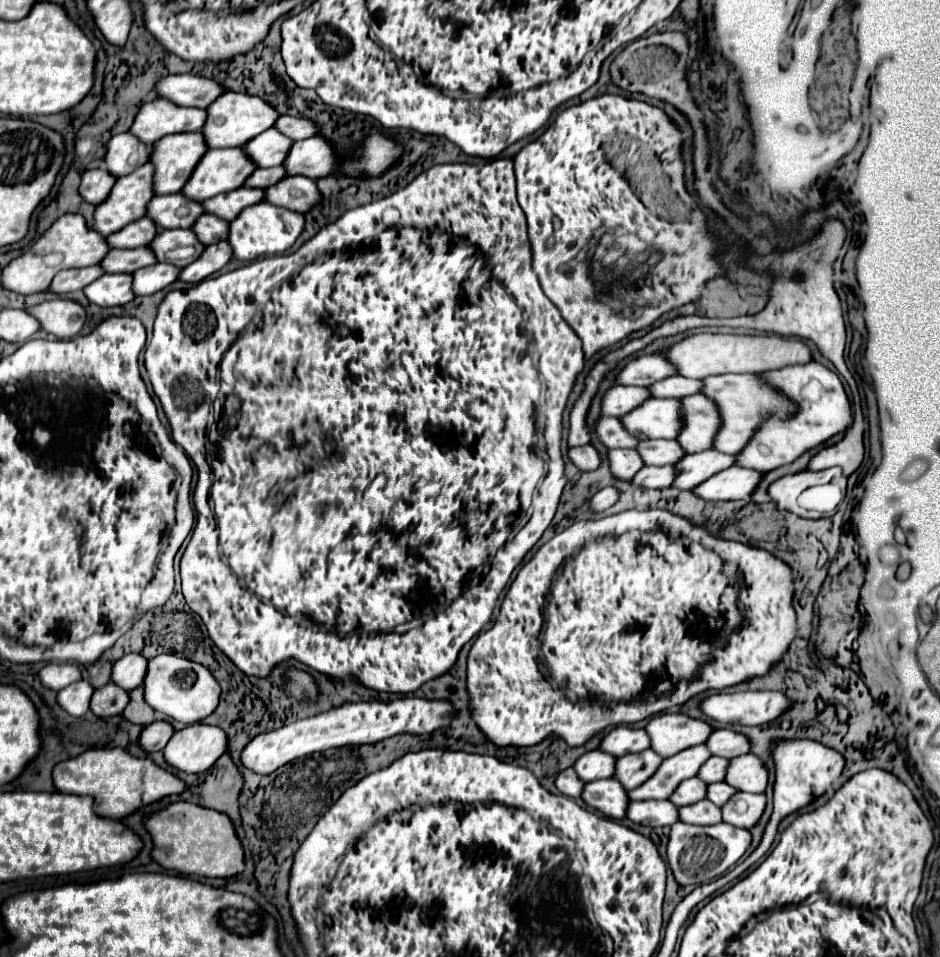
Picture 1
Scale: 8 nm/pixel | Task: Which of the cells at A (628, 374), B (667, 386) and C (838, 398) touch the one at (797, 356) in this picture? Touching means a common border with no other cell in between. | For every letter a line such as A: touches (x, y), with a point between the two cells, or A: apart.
A: touches (674, 364)
B: touches (690, 377)
C: touches (788, 365)

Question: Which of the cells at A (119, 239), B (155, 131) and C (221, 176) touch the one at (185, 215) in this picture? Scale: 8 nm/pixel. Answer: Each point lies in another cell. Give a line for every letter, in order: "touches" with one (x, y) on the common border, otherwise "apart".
A: touches (154, 221)
B: apart
C: touches (190, 199)

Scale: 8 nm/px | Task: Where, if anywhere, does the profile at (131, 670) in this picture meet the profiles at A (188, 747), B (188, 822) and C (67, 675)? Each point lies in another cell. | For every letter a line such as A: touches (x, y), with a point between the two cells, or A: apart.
A: apart
B: apart
C: apart

